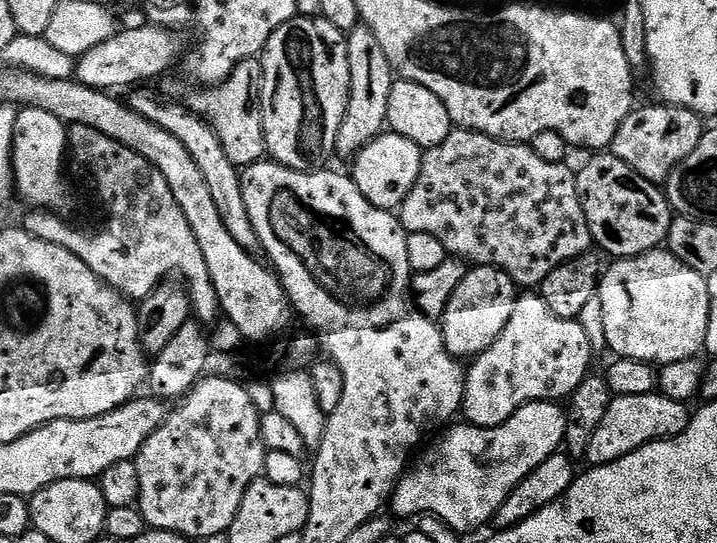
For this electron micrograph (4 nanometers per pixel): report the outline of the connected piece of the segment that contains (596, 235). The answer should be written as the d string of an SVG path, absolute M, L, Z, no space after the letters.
M596 154L592 161L585 166L584 169L579 169L576 185L580 191L580 197L582 198L582 206L584 207L584 213L586 214L586 222L590 226L592 231L592 238L595 247L601 248L604 252L609 252L612 258L631 258L633 256L645 256L648 252L655 252L667 241L668 231L672 229L672 221L674 219L674 213L671 204L668 203L667 195L657 185L651 184L646 178L642 178L642 174L638 174L634 170L630 170L630 166L626 166L626 162L622 162L618 157L611 154Z

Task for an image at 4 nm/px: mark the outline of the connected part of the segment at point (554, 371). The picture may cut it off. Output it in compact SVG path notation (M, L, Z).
M524 294L516 301L516 309L506 322L502 334L480 356L475 357L476 364L466 372L464 385L464 406L462 416L471 427L490 428L500 430L509 422L515 421L521 408L529 404L541 402L564 402L564 399L575 397L576 391L593 371L592 358L594 351L586 331L580 325L579 320L563 320L558 318L550 310L550 306L544 301L543 295Z

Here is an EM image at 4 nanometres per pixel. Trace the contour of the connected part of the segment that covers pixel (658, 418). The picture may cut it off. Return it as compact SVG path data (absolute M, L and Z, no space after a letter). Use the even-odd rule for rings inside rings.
M663 394L651 396L616 396L608 407L608 413L600 429L592 435L590 457L593 465L600 466L623 461L638 452L657 444L659 440L675 440L684 435L689 423L684 417L690 414L687 403L672 400Z

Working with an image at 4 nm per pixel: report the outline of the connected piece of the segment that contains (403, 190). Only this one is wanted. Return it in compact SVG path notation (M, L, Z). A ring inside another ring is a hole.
M391 130L385 131L369 142L354 157L354 179L358 190L376 208L396 210L414 190L424 165L424 152L410 138L402 138Z

